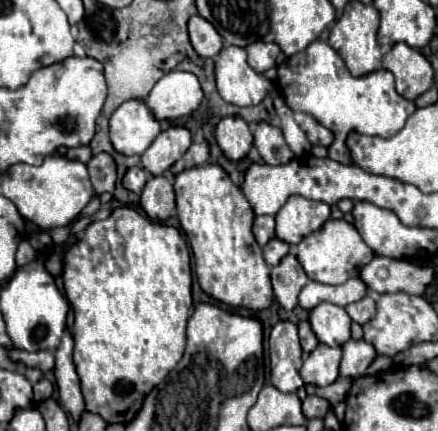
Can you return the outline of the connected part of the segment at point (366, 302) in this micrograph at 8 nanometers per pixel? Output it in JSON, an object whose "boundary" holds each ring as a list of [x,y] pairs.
{"boundary":[[[364,297],[356,303],[350,303],[346,307],[346,313],[352,317],[352,321],[364,325],[366,321],[370,321],[376,315],[376,301],[372,297]]]}

